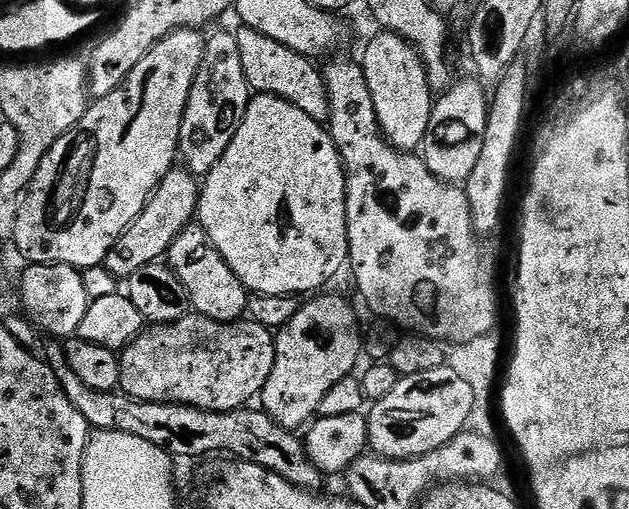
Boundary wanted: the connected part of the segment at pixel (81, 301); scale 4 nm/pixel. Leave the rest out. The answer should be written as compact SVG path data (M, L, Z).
M30 264L29 270L19 279L19 292L21 298L21 308L24 316L29 316L39 328L45 333L50 333L53 339L69 339L74 336L83 323L83 315L87 315L89 306L89 296L83 288L82 270L73 269L69 265L35 265Z

